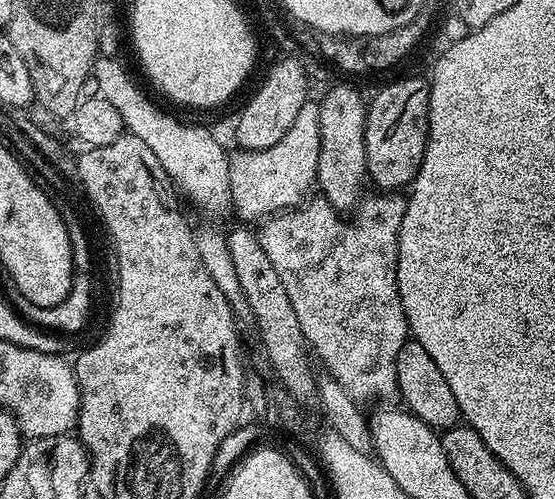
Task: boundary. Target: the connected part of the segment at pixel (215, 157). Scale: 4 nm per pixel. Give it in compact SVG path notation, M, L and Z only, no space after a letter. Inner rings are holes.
M99 56L94 62L92 75L98 84L98 96L108 99L120 115L125 132L136 135L160 159L160 167L171 181L198 209L218 217L230 213L230 153L202 125L185 125L170 113L157 109L142 94L142 89L130 78L130 73L121 65L118 57Z

